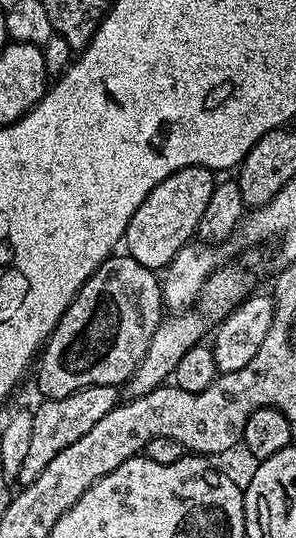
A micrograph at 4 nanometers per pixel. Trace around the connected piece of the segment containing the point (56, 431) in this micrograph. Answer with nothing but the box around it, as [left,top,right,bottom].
[19,386,122,486]

